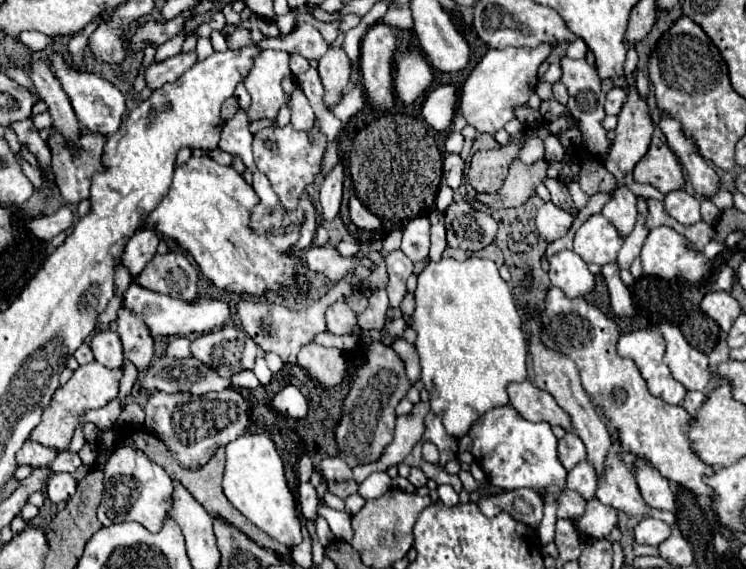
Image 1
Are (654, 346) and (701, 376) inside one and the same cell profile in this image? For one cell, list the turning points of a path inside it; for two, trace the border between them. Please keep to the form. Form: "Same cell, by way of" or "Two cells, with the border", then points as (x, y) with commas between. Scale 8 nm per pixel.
Two cells, with the border (653, 327), (654, 330), (661, 334), (666, 343), (663, 359), (665, 365), (671, 370), (672, 376), (685, 386), (686, 390)

